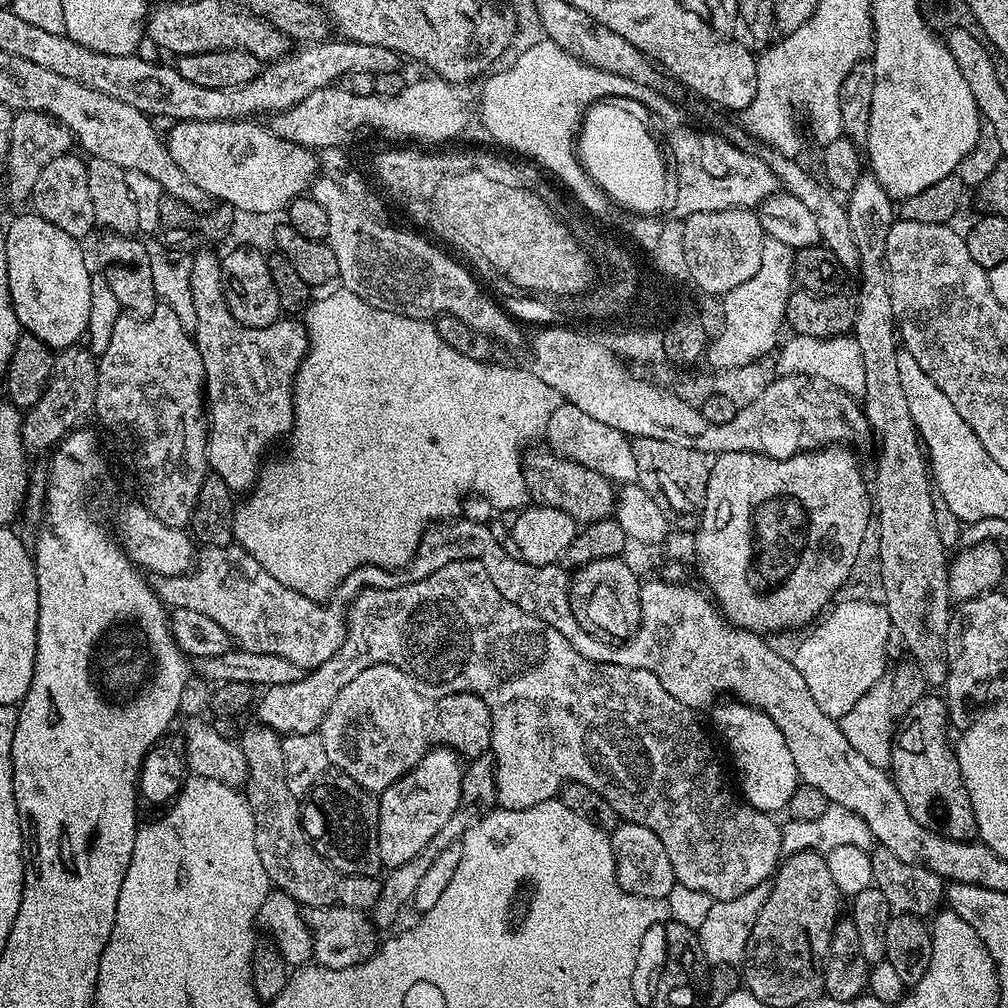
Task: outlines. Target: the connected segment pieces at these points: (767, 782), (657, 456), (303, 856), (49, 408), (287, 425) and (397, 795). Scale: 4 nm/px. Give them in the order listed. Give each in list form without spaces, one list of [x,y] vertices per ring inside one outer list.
[[[720,702],[711,712],[712,720],[732,755],[732,764],[736,767],[737,778],[740,779],[739,791],[743,799],[759,812],[783,813],[801,779],[794,766],[790,746],[786,746],[786,738],[782,738],[782,730],[778,730],[778,726],[770,722],[766,713],[749,704]]]
[[[638,436],[632,440],[634,462],[638,462],[635,483],[640,485],[658,506],[668,515],[669,525],[677,529],[692,530],[700,523],[706,502],[706,486],[710,478],[710,460],[705,453],[678,446],[674,442],[662,442],[658,438]]]
[[[255,726],[245,727],[238,737],[242,754],[246,754],[248,767],[248,783],[246,785],[246,799],[254,816],[254,846],[258,846],[258,858],[262,858],[262,870],[266,870],[273,889],[290,894],[305,909],[331,905],[334,893],[338,888],[338,873],[331,864],[325,862],[322,854],[314,850],[308,840],[302,823],[302,804],[294,794],[290,794],[290,786],[286,786],[286,766],[282,762],[281,733],[273,728]]]
[[[84,346],[62,348],[55,353],[56,361],[52,376],[44,388],[42,398],[23,413],[20,422],[20,437],[25,453],[40,456],[51,453],[56,445],[73,431],[87,416],[93,415],[98,394],[98,360]]]
[[[200,250],[192,256],[190,270],[190,294],[194,297],[194,318],[196,327],[194,339],[198,354],[202,354],[204,367],[204,395],[208,417],[208,467],[211,474],[226,482],[233,494],[244,494],[256,483],[256,477],[265,463],[264,455],[271,444],[285,439],[292,431],[294,398],[292,387],[304,356],[308,353],[308,331],[302,326],[296,328],[248,328],[234,318],[224,293],[224,269],[221,257],[212,250]]]
[[[432,746],[403,778],[379,793],[378,850],[381,865],[396,868],[402,862],[410,862],[410,858],[414,858],[414,854],[418,854],[418,850],[442,830],[446,818],[450,818],[460,804],[463,773],[461,757],[449,748]]]

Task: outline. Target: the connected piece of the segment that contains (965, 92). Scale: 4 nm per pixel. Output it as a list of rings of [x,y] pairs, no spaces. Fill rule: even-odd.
[[[910,5],[908,12],[891,12],[888,8],[880,12],[879,9],[875,17],[874,63],[876,85],[866,151],[879,184],[888,196],[901,201],[926,190],[926,186],[934,186],[938,178],[946,178],[957,171],[982,137],[982,117],[958,62],[950,54],[947,43],[943,39],[936,40],[928,29],[918,5]]]

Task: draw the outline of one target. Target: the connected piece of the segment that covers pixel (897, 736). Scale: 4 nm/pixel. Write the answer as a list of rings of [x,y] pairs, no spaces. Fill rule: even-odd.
[[[932,695],[918,698],[899,717],[892,741],[890,775],[914,822],[951,840],[970,840],[977,835],[976,819],[950,740],[948,744],[948,706],[941,697],[939,700]]]

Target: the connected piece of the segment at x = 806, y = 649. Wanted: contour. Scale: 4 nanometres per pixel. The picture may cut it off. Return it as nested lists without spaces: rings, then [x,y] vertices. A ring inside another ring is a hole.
[[[842,600],[811,629],[813,632],[790,656],[792,665],[800,671],[802,678],[806,678],[806,686],[810,686],[814,702],[818,702],[819,708],[833,718],[844,716],[854,702],[874,686],[874,682],[885,679],[889,667],[888,635],[891,637],[894,632],[892,619],[883,603]]]

